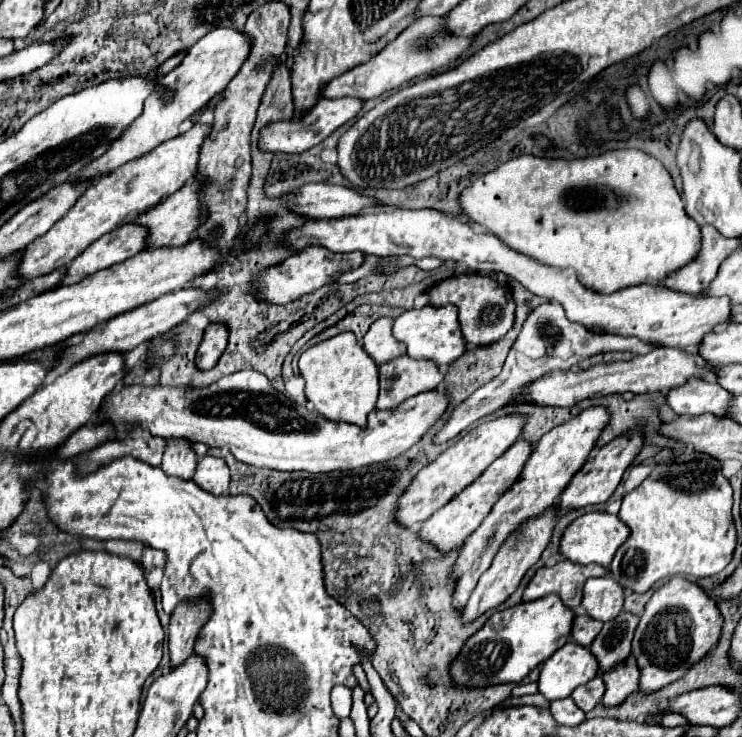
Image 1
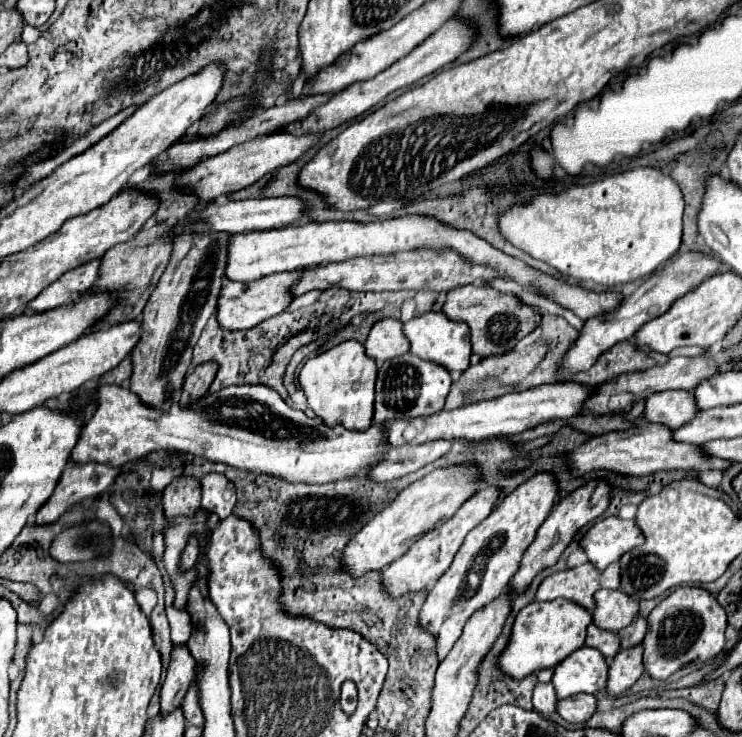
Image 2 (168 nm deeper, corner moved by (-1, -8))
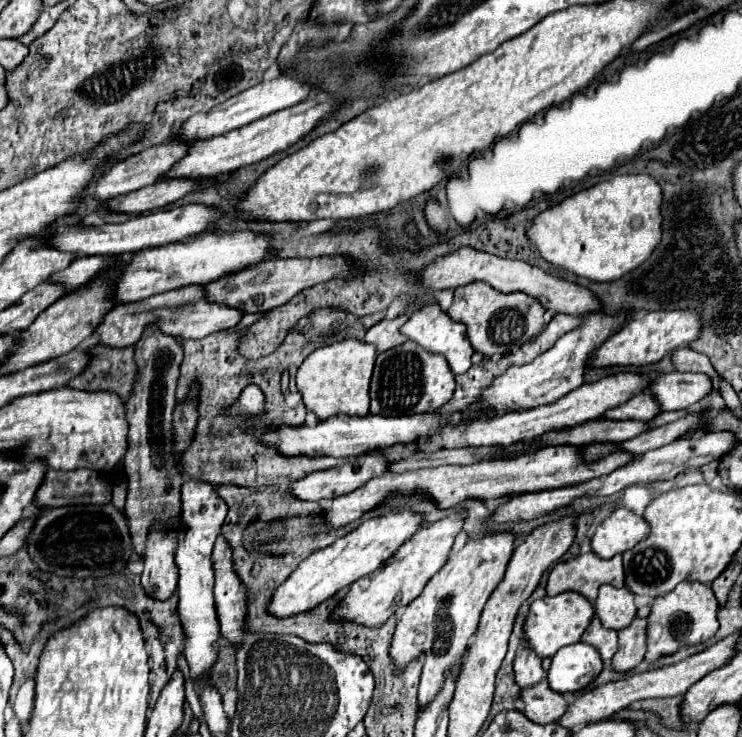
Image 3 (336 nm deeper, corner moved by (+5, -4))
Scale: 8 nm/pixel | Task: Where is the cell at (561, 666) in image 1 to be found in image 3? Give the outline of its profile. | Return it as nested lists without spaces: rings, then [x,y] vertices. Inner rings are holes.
[[[585,642],[565,646],[553,656],[547,674],[549,688],[559,694],[579,692],[597,678],[601,668],[603,668],[601,656],[593,646]]]

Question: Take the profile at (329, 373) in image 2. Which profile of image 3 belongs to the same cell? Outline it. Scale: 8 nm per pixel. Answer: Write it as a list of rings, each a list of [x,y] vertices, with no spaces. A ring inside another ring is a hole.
[[[347,338],[343,342],[333,342],[323,348],[317,348],[305,358],[297,372],[297,388],[303,394],[305,408],[315,412],[319,420],[329,416],[347,414],[347,416],[367,416],[369,414],[369,380],[373,374],[373,364],[377,358],[377,348]]]

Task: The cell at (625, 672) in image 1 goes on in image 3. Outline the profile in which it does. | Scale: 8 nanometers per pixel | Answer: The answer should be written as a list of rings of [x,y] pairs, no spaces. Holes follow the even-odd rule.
[[[635,618],[631,626],[619,632],[619,650],[613,656],[613,668],[619,672],[635,668],[645,656],[645,648],[647,648],[647,620]]]

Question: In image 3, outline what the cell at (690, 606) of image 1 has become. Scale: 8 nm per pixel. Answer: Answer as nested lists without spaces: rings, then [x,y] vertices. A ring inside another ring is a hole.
[[[683,582],[675,590],[671,590],[665,596],[655,598],[651,606],[651,614],[647,618],[647,662],[655,662],[661,656],[677,652],[681,646],[701,644],[709,640],[717,628],[717,598],[709,584],[699,582]]]

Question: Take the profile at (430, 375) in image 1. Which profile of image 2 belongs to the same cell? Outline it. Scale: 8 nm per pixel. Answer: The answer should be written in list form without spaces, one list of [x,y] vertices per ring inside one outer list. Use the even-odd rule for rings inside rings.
[[[403,354],[387,360],[377,374],[377,396],[375,396],[375,422],[389,422],[401,418],[429,416],[439,412],[451,388],[449,372],[433,362],[421,360],[415,354]]]

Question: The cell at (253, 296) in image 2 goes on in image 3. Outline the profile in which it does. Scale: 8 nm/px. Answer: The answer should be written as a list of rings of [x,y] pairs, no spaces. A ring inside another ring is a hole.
[[[187,286],[171,292],[163,292],[157,296],[151,296],[147,300],[139,300],[133,304],[119,304],[119,308],[111,308],[107,316],[103,316],[99,328],[95,330],[99,334],[99,344],[111,346],[111,348],[127,348],[135,346],[147,324],[157,324],[159,330],[167,336],[175,336],[181,340],[187,338],[203,338],[213,332],[221,332],[227,328],[233,328],[241,320],[243,312],[231,306],[223,304],[209,304],[207,296],[203,296],[201,286]]]

